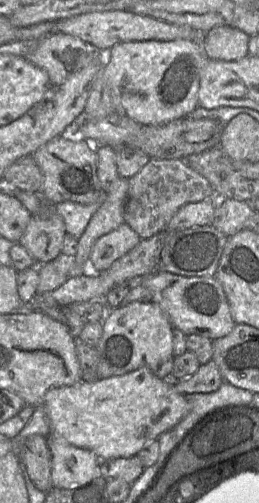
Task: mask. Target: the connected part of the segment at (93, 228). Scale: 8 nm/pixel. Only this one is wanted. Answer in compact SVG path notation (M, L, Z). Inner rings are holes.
M120 177L111 190L105 193L105 199L92 216L83 235L78 239L75 260L88 265L89 255L94 243L103 235L124 223L124 210L128 195L128 179Z

